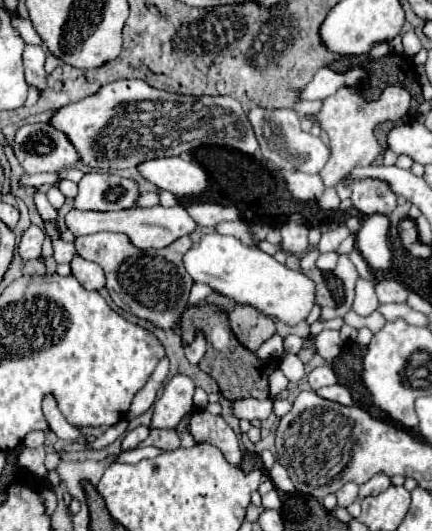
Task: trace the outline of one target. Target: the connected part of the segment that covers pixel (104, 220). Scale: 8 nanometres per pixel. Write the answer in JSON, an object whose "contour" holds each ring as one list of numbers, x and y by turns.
{"contour":[[156,205,156,207,148,207,148,209,122,209,122,211,110,211,110,213,72,209,66,215,66,225,76,237,78,235,88,235,88,233,98,233,98,231,126,233,130,237,130,241,140,249,166,247,166,245,174,243,176,239,180,239,184,235,190,235,196,229,194,219,186,213,186,209,182,205,176,205,176,207]]}

